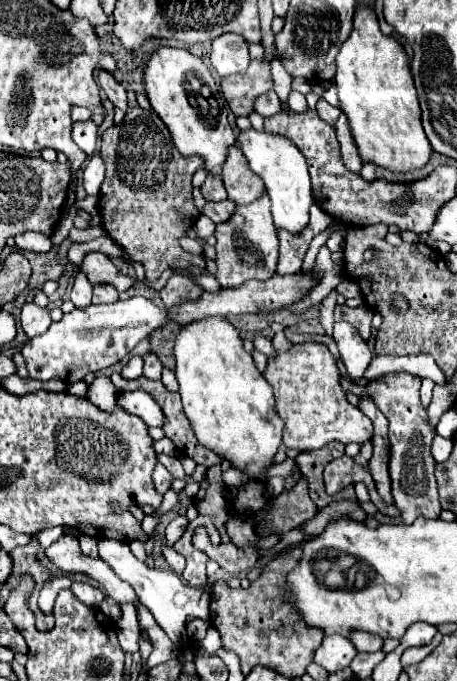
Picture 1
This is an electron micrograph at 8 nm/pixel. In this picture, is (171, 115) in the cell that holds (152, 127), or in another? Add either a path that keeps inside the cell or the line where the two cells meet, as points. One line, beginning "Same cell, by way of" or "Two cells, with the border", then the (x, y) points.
Two cells, with the border (152, 108), (168, 128), (173, 144), (180, 152), (180, 155), (184, 157), (201, 157), (203, 159), (203, 166)

